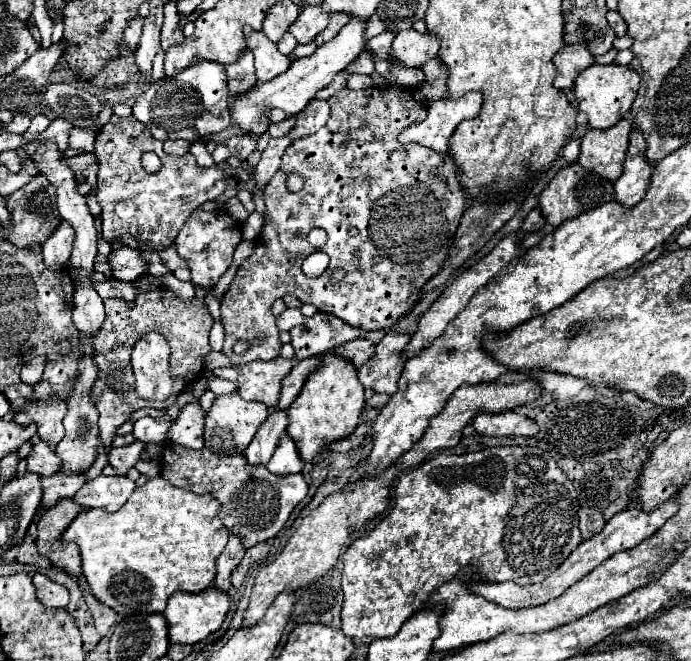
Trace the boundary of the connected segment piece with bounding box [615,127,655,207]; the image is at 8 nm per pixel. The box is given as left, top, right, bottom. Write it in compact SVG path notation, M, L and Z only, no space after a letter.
M633 127L631 137L629 137L629 151L625 157L623 173L615 181L615 199L619 203L623 203L625 207L637 205L645 197L645 191L651 183L653 167L655 165L649 163L645 157L643 133L637 127Z

